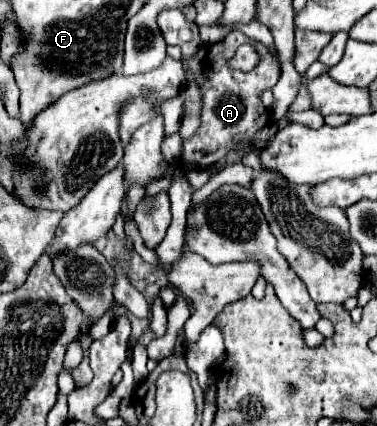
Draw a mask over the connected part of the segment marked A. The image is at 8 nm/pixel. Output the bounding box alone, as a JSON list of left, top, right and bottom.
[181,30,281,170]

